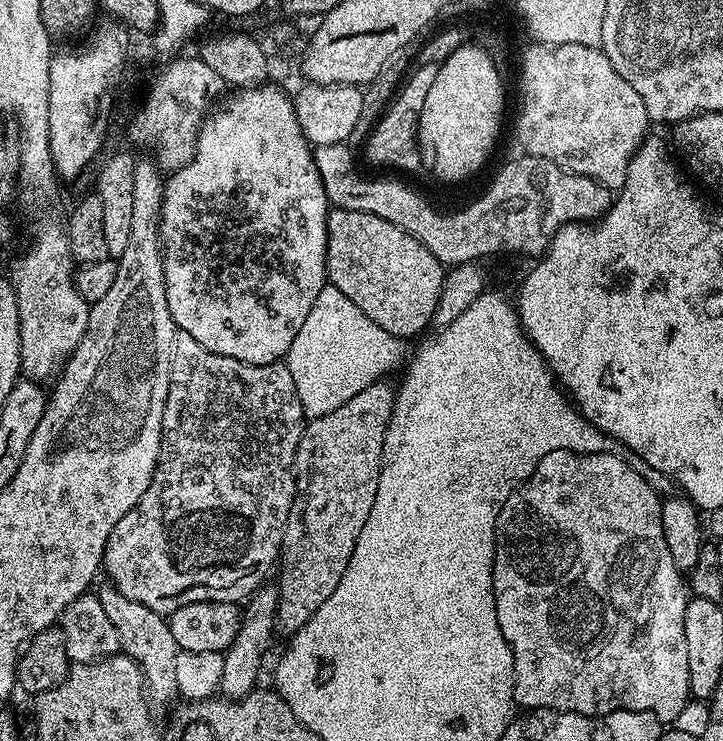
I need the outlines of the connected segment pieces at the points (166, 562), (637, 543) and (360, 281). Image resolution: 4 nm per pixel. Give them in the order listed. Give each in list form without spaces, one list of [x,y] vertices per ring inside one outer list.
[[[177,331],[172,347],[172,379],[168,386],[168,397],[162,414],[162,438],[160,439],[160,460],[156,463],[154,478],[142,494],[138,506],[114,526],[104,551],[103,571],[108,571],[111,587],[126,594],[130,602],[142,602],[150,610],[161,614],[170,614],[190,602],[226,602],[236,604],[247,601],[248,597],[269,579],[268,571],[277,567],[280,558],[280,547],[284,541],[286,522],[290,514],[292,497],[296,495],[296,451],[298,442],[304,433],[306,410],[298,398],[294,378],[287,363],[247,364],[238,358],[226,354],[214,354],[202,346],[202,342],[190,338],[190,334]]]
[[[554,450],[550,454],[546,454],[546,458],[542,458],[538,462],[534,474],[530,474],[530,478],[520,487],[515,488],[510,494],[510,498],[506,498],[506,502],[496,519],[496,553],[492,559],[492,593],[494,594],[494,606],[498,614],[498,626],[502,630],[502,638],[506,638],[514,658],[514,698],[521,709],[553,708],[555,712],[573,712],[583,716],[605,716],[611,712],[649,712],[657,716],[661,722],[679,721],[676,719],[683,714],[684,707],[687,706],[688,700],[690,701],[688,690],[690,666],[686,666],[686,630],[684,629],[686,606],[690,599],[690,592],[686,587],[685,577],[674,566],[674,558],[670,558],[670,546],[666,546],[666,534],[662,534],[661,503],[661,493],[655,492],[650,486],[650,482],[646,482],[646,478],[642,478],[642,474],[638,474],[638,470],[634,470],[628,465],[624,456],[615,456],[609,452],[585,454],[585,452],[567,452],[567,450]]]
[[[333,207],[328,213],[328,249],[326,250],[326,266],[328,267],[327,283],[332,284],[366,318],[374,318],[382,330],[401,338],[416,336],[429,323],[433,323],[438,306],[438,298],[444,289],[445,265],[430,254],[422,242],[418,242],[406,230],[394,226],[394,222],[386,222],[386,218],[378,218],[374,214],[362,214],[358,210],[346,210]]]

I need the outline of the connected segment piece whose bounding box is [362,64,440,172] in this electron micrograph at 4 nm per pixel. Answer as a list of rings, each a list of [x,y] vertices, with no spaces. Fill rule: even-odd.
[[[420,64],[417,72],[413,71],[411,75],[403,81],[402,87],[397,91],[393,101],[384,109],[384,115],[376,122],[375,128],[368,133],[366,143],[362,148],[362,156],[372,164],[377,164],[377,169],[388,170],[384,168],[397,168],[400,172],[416,172],[422,168],[422,153],[420,151],[420,115],[422,106],[426,102],[426,93],[430,91],[430,85],[434,82],[434,74],[438,74],[440,65],[438,64]]]

